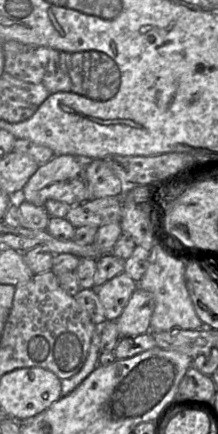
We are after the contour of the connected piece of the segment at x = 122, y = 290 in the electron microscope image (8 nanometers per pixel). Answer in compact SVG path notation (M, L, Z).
M124 272L96 288L107 321L118 319L136 289L137 283Z

